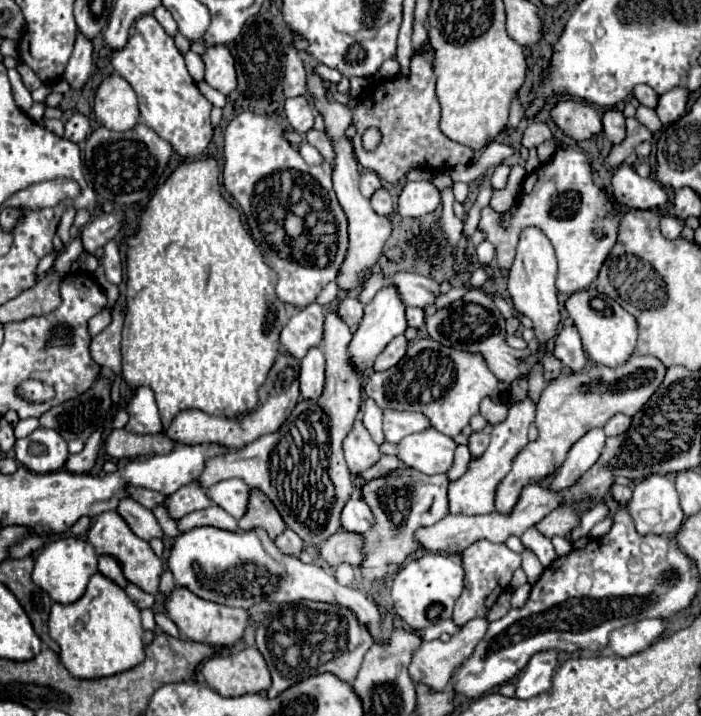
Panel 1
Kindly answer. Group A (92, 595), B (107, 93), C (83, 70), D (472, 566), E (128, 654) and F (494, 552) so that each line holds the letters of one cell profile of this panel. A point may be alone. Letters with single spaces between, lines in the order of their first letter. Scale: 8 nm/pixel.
A E
B
C
D F

